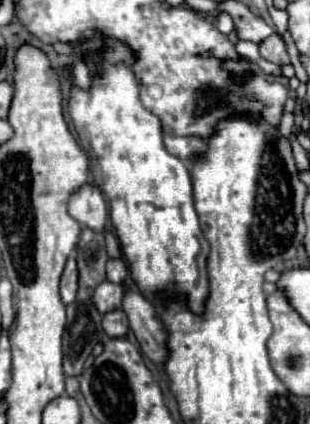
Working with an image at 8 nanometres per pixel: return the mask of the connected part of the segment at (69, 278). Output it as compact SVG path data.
M72 254L66 262L66 268L60 280L60 298L64 304L70 304L76 298L76 288L78 288L78 276L76 276L76 260Z

